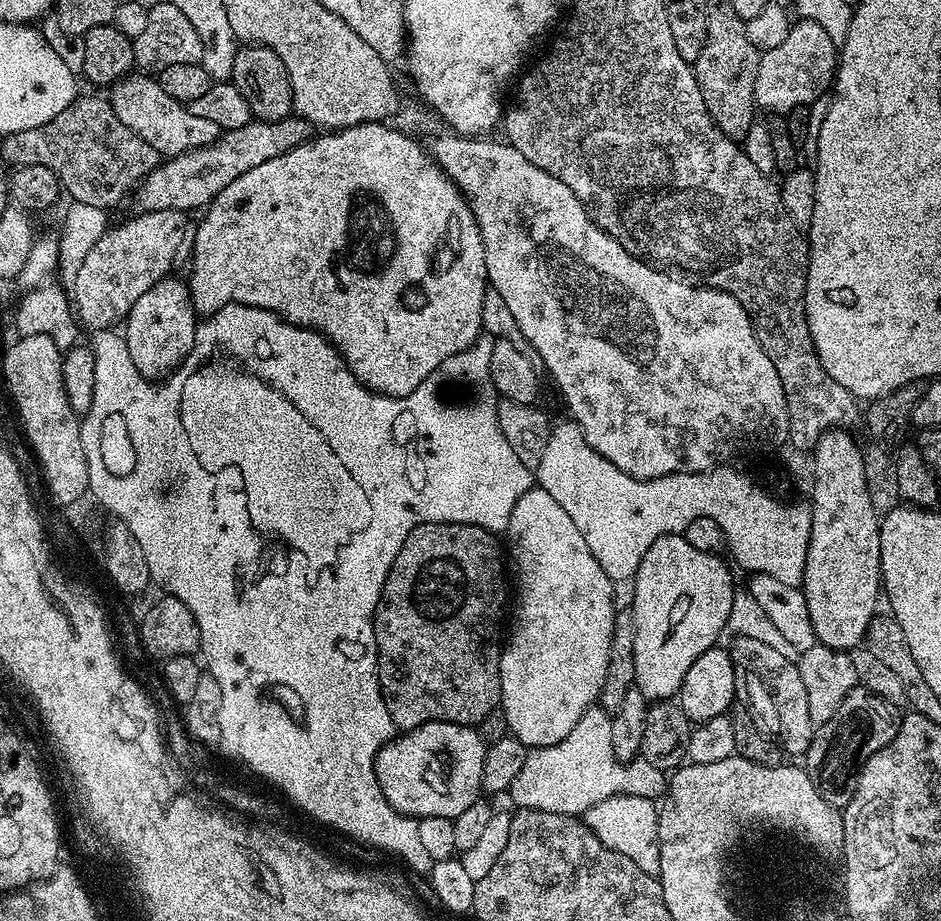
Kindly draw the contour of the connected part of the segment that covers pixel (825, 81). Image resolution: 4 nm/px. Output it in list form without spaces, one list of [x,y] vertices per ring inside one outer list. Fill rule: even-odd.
[[[803,18],[797,19],[795,23],[792,25],[792,29],[790,30],[790,34],[786,34],[786,38],[784,41],[780,43],[778,46],[774,46],[774,50],[770,50],[769,52],[763,53],[760,58],[760,65],[758,66],[758,78],[754,84],[754,92],[756,98],[756,106],[757,109],[764,110],[764,108],[769,108],[769,113],[772,114],[788,114],[788,111],[791,108],[796,108],[799,104],[812,104],[816,99],[819,98],[820,95],[823,94],[824,91],[831,89],[833,87],[835,78],[836,78],[836,65],[838,63],[838,44],[837,41],[832,40],[830,38],[830,34],[826,34],[826,30],[822,30],[822,26],[818,26],[818,22],[814,22],[813,20],[805,20]]]

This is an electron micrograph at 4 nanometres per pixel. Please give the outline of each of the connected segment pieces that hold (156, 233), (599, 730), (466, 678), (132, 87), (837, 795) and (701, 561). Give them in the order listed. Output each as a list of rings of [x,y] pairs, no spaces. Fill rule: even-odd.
[[[154,210],[153,212],[141,212],[133,217],[133,220],[128,220],[125,224],[118,225],[117,228],[109,227],[94,244],[90,254],[83,259],[83,265],[79,268],[78,280],[71,295],[74,297],[74,310],[79,321],[83,325],[89,324],[89,329],[108,330],[116,326],[116,323],[119,325],[127,317],[134,302],[138,302],[138,298],[142,298],[142,294],[146,294],[150,286],[154,286],[173,271],[172,263],[175,262],[180,247],[183,244],[185,247],[185,213],[178,210]]]
[[[599,705],[588,708],[577,725],[560,743],[531,749],[521,773],[514,778],[508,791],[516,806],[583,816],[590,807],[615,795],[646,798],[653,802],[663,799],[668,789],[667,773],[639,756],[627,762],[617,758],[611,741],[612,716]]]
[[[423,524],[418,526],[406,538],[406,542],[402,546],[402,550],[398,550],[398,558],[394,558],[394,566],[392,567],[392,575],[386,578],[384,583],[384,595],[378,602],[376,613],[372,619],[374,626],[374,634],[376,635],[376,655],[378,663],[376,673],[380,679],[380,692],[384,696],[384,704],[390,710],[390,718],[395,722],[397,729],[407,730],[417,728],[426,722],[450,722],[451,724],[467,724],[469,726],[478,726],[482,722],[482,718],[486,718],[486,714],[497,711],[500,704],[500,653],[502,651],[502,636],[500,640],[500,615],[504,612],[504,599],[507,598],[508,592],[504,589],[504,560],[500,557],[500,544],[495,535],[487,532],[482,526],[474,526],[473,524]]]
[[[129,74],[111,85],[112,109],[114,114],[118,114],[118,122],[122,122],[122,126],[130,126],[130,130],[134,130],[142,142],[150,142],[157,154],[164,158],[180,156],[220,139],[222,130],[217,124],[210,122],[210,118],[200,118],[194,114],[189,105],[170,98],[170,94],[162,90],[159,79],[148,74],[136,75]]]
[[[857,686],[850,690],[850,694],[846,694],[846,698],[842,698],[842,706],[838,706],[834,718],[813,731],[806,753],[806,771],[830,806],[843,810],[850,798],[854,798],[860,767],[894,738],[898,727],[896,712],[897,709],[887,700],[866,687]]]
[[[683,534],[658,538],[658,542],[654,542],[654,546],[650,546],[650,550],[646,550],[646,555],[642,557],[642,562],[638,566],[636,575],[630,584],[630,587],[632,587],[630,611],[634,622],[634,674],[636,675],[634,686],[644,695],[645,700],[649,702],[672,700],[679,693],[682,682],[686,678],[686,673],[690,671],[690,666],[694,666],[694,661],[700,655],[706,654],[706,650],[717,647],[719,640],[716,639],[726,632],[728,619],[730,618],[731,602],[734,600],[737,589],[732,586],[731,570],[718,557],[719,555],[716,552],[703,552],[694,546],[690,546],[690,542]]]

